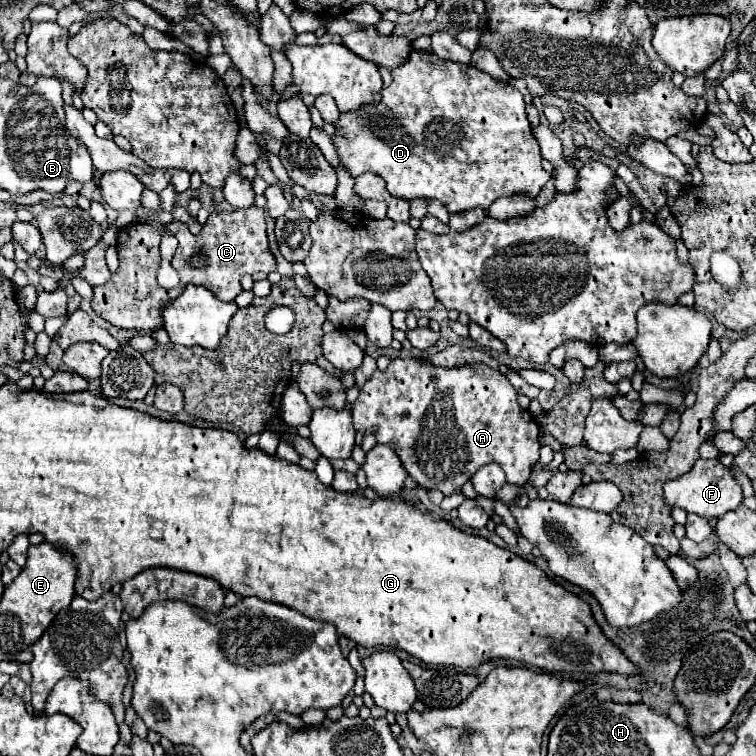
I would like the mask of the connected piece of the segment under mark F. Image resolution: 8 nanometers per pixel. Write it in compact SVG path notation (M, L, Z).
M698 459L690 473L672 479L664 485L664 495L670 507L682 507L688 513L696 513L704 519L718 519L724 513L736 509L744 499L740 483L734 479L730 469L726 469L718 459Z

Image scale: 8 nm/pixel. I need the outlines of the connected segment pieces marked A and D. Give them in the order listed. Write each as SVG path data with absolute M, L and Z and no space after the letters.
M396 357L390 361L390 365L384 369L384 371L374 371L374 375L364 383L364 387L360 389L360 397L358 401L352 405L352 417L354 417L354 429L368 435L372 433L376 437L378 443L384 443L384 445L392 445L394 451L398 453L398 457L402 459L402 465L404 469L410 473L410 477L424 489L438 489L442 491L444 495L452 495L452 493L458 493L462 489L462 485L482 467L482 465L488 465L488 463L498 463L504 473L506 473L506 481L512 483L512 485L522 485L528 481L530 473L532 473L532 467L534 463L540 459L538 455L538 449L540 449L540 427L538 423L532 419L532 415L528 411L522 411L520 415L520 405L516 401L516 391L514 387L508 383L508 379L498 371L498 369L490 369L488 365L484 363L468 363L468 365L460 365L460 367L436 367L432 365L430 361L426 359L420 359L420 357Z
M412 51L406 63L396 67L391 71L393 81L388 88L383 88L381 93L381 101L378 105L368 105L362 107L360 111L354 113L342 113L340 119L336 121L336 137L332 137L338 157L342 161L342 165L352 173L352 177L362 175L364 171L372 171L376 175L380 175L386 181L386 189L390 195L398 197L398 199L438 199L446 205L446 209L450 213L462 213L468 209L488 209L496 199L500 197L508 197L508 195L522 195L528 199L536 199L538 193L542 191L542 187L550 181L550 173L546 173L540 165L542 155L540 155L540 147L538 141L532 135L530 123L526 119L526 105L522 99L522 93L514 87L510 87L508 83L496 81L492 79L488 73L478 71L474 65L462 65L462 63L454 63L454 61L444 61L440 57L436 57L434 53L428 51Z

